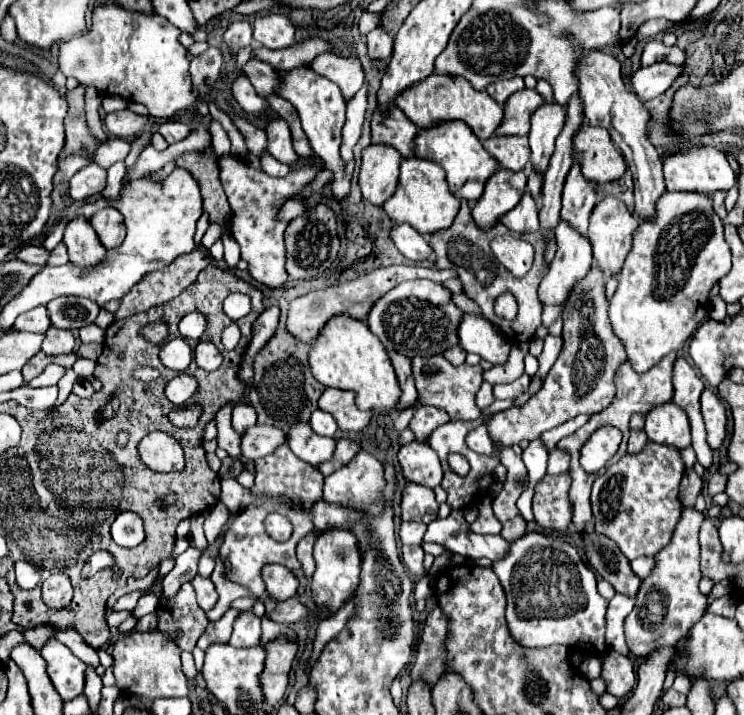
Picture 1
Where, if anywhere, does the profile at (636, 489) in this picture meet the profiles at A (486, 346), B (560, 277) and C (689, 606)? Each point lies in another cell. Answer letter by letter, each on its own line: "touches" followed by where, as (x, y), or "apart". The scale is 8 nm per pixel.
A: apart
B: apart
C: touches (673, 533)

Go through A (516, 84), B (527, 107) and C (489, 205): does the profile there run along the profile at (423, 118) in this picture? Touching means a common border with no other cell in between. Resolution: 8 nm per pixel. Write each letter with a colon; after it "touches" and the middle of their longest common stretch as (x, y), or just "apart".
A: touches (492, 98)
B: touches (501, 120)
C: apart

